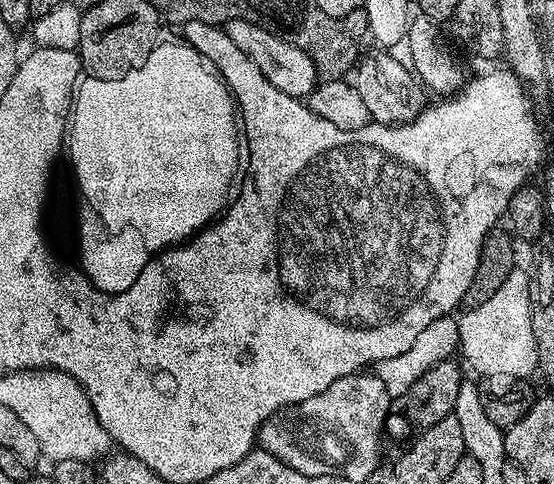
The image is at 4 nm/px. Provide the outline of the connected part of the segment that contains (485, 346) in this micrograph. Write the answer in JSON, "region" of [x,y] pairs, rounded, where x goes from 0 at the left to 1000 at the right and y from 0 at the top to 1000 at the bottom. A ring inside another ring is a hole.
{"region":[[[933,556],[906,581],[906,589],[883,614],[870,622],[870,630],[847,634],[829,653],[830,661],[830,715],[829,731],[838,731],[838,742],[861,767],[861,777],[912,775],[930,783],[953,783],[958,767],[969,764],[968,707],[964,705],[964,680],[960,678],[960,632],[957,630],[955,562]]]}

